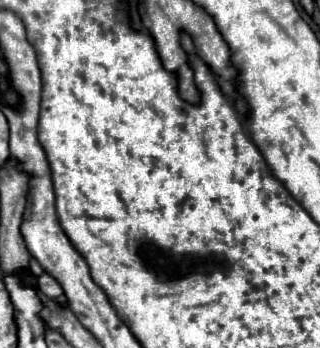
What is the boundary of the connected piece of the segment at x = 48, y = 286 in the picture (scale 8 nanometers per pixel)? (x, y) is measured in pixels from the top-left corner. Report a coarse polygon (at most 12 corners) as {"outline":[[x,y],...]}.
{"outline":[[49,272],[37,278],[39,288],[47,298],[55,300],[63,294],[59,284]]}

